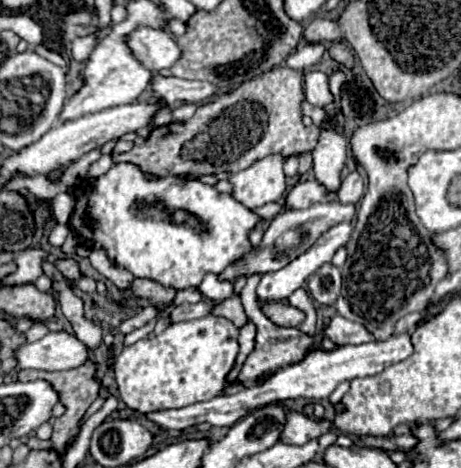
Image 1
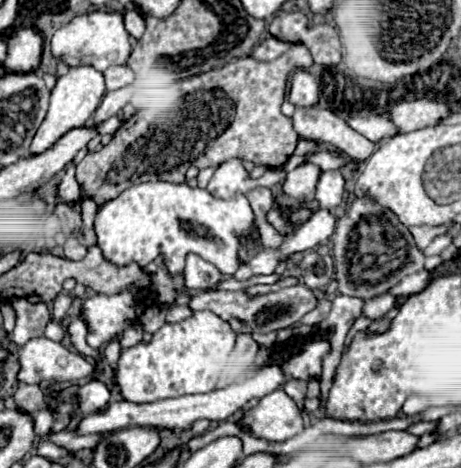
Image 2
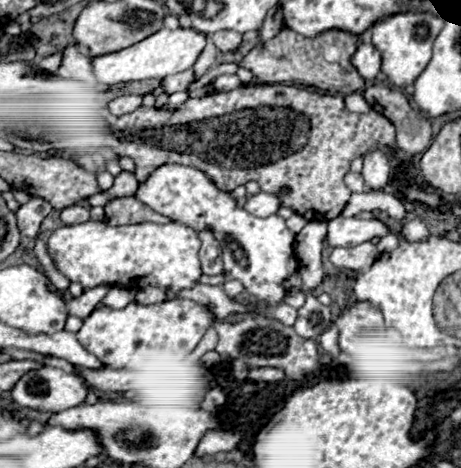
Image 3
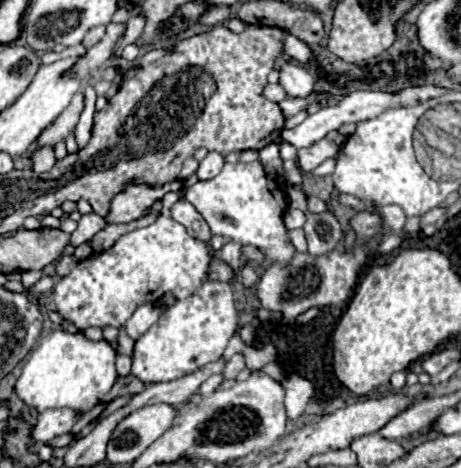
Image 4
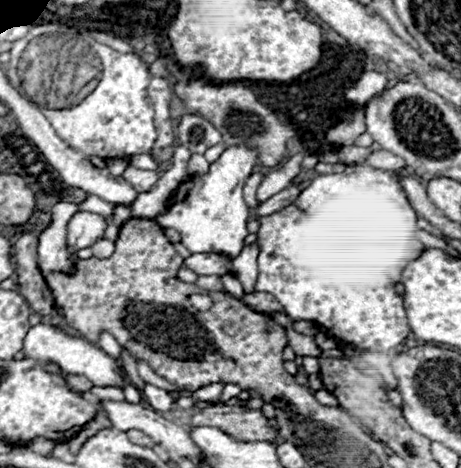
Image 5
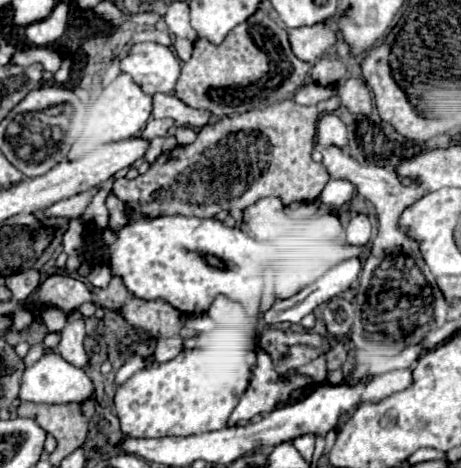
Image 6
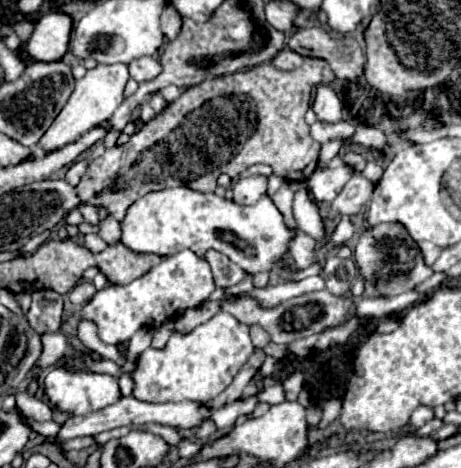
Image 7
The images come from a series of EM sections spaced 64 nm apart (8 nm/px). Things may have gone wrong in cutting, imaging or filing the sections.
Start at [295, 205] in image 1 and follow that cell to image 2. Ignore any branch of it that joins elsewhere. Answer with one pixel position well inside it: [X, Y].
[301, 183]

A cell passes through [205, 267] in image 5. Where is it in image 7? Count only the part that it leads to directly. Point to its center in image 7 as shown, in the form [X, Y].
[249, 192]

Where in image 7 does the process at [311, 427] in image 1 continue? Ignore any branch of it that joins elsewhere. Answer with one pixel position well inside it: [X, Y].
[279, 436]

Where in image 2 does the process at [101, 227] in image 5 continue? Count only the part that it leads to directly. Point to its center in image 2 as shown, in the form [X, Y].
[304, 88]

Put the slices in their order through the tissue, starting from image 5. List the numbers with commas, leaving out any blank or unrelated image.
5, 4, 3, 7, 2, 6, 1

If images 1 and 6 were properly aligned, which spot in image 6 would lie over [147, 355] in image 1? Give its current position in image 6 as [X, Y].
[147, 384]

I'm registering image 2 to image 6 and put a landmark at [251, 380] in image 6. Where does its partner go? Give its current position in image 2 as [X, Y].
[234, 340]

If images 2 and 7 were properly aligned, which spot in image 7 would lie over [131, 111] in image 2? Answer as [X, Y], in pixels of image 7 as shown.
[161, 109]

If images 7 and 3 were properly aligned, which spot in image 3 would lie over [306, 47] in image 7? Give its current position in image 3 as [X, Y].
[383, 102]

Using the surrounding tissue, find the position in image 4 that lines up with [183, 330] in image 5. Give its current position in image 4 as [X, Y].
[159, 126]

